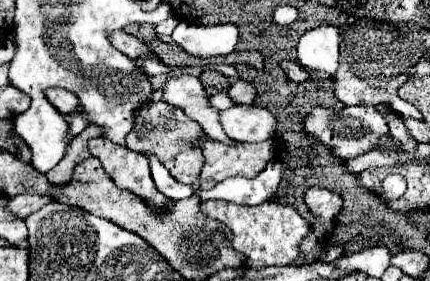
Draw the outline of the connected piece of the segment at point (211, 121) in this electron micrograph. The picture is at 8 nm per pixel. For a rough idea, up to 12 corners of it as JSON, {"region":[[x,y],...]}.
{"region":[[172,75],[162,101],[186,111],[216,141],[234,143],[194,75]]}

